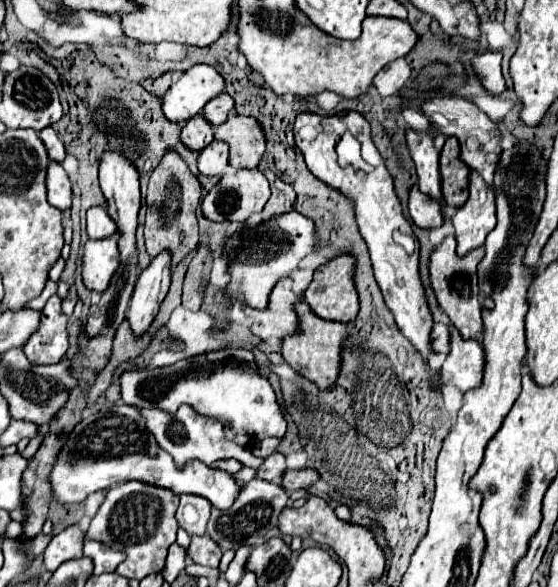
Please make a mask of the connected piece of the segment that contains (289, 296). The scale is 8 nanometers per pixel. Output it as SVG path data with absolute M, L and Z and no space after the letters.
M281 278L277 282L277 286L273 286L271 290L271 298L265 310L255 310L243 304L243 312L253 318L253 326L251 332L261 338L261 340L269 340L269 338L285 338L289 334L297 332L297 316L293 312L293 304L299 300L299 296L295 296L291 292L291 278Z

